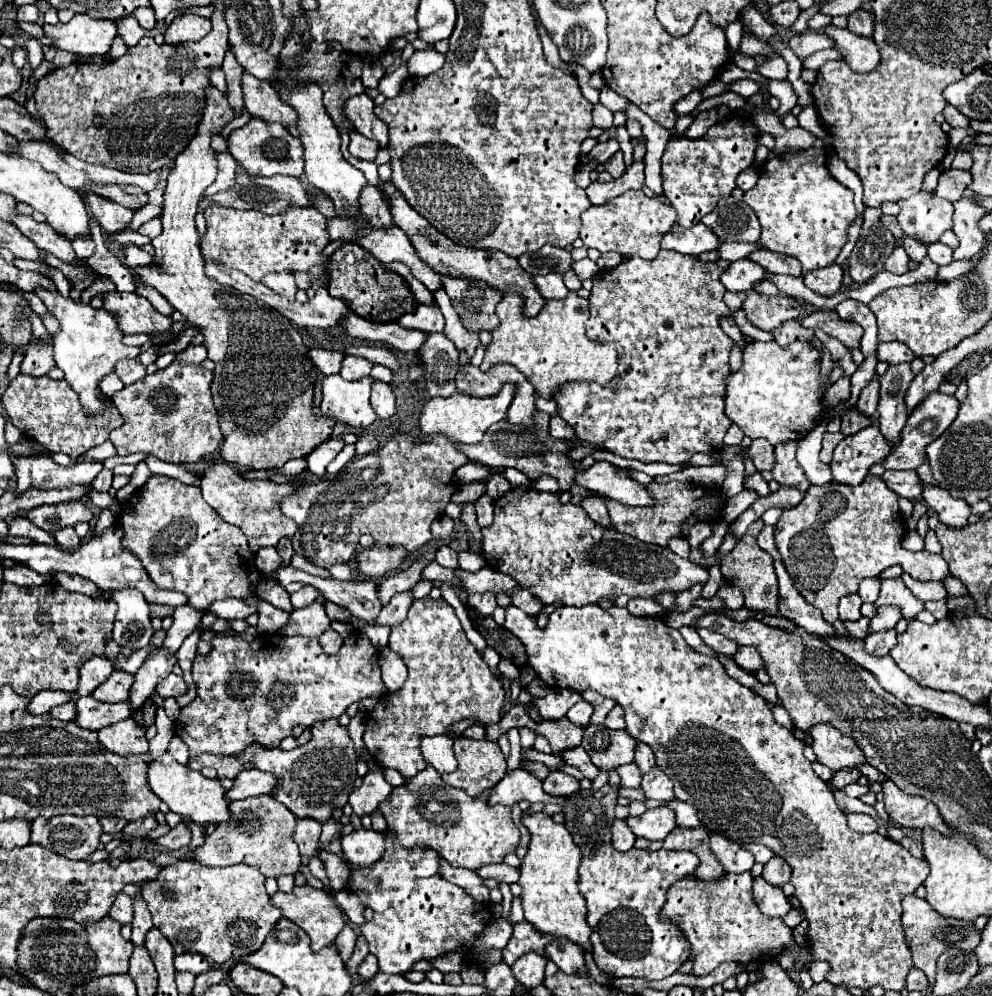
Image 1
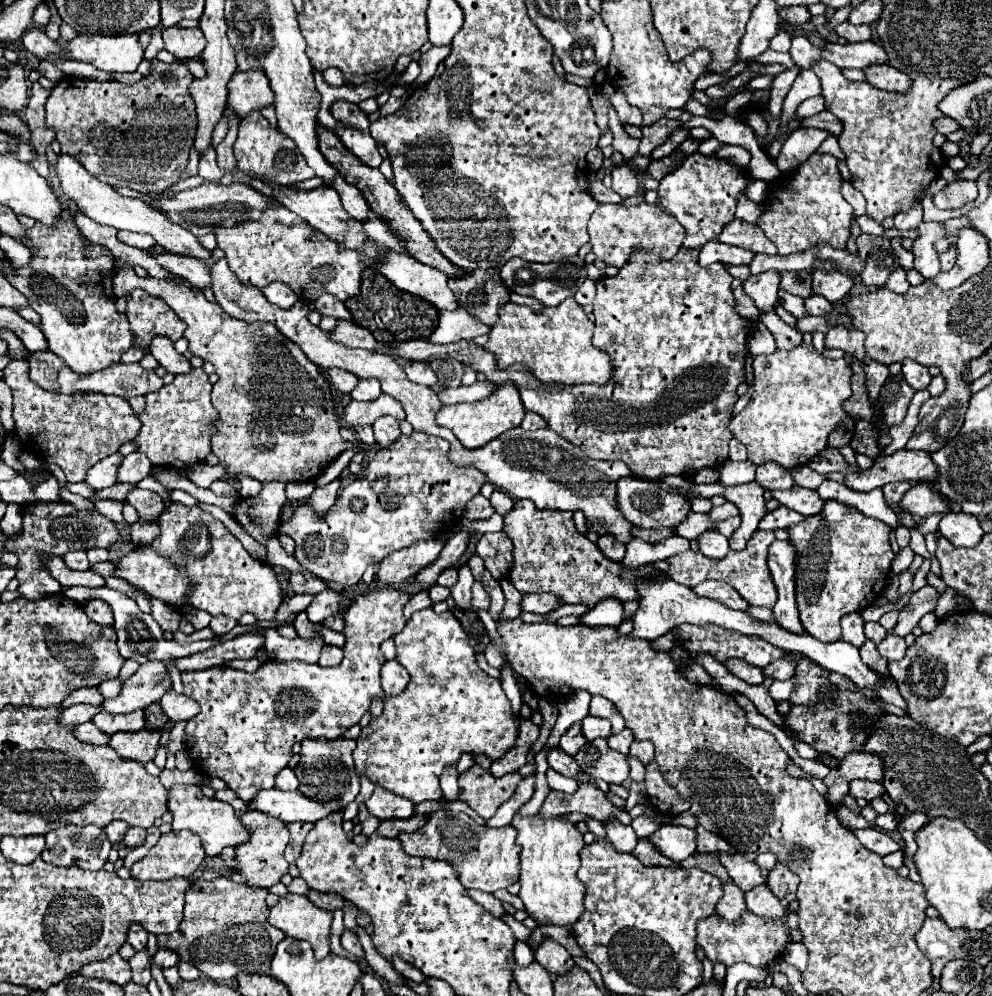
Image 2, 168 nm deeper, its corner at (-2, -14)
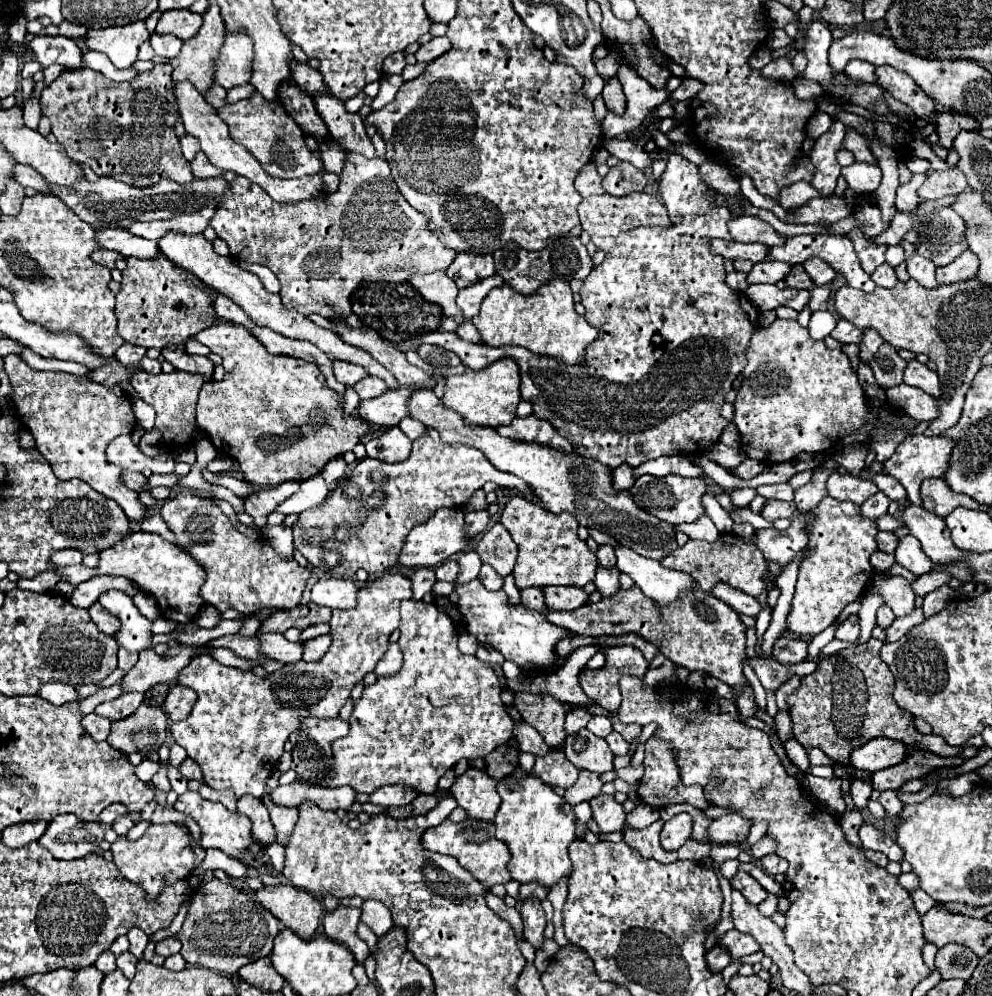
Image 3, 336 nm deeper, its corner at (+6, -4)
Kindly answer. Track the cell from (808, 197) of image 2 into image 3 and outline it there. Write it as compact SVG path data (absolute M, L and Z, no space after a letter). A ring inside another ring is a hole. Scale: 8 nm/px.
M833 122L833 126L821 138L815 140L813 150L809 154L809 162L815 168L809 184L821 194L821 198L829 198L835 192L841 170L841 166L835 160L835 152L841 148L843 138L845 138L845 126L841 122Z

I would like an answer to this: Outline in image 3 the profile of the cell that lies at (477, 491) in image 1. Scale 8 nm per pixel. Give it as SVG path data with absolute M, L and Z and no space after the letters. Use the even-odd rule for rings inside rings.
M477 490L477 492L471 496L469 504L463 506L465 512L477 512L477 510L485 510L485 508L487 508L487 500L485 500L485 492L483 492L483 490Z

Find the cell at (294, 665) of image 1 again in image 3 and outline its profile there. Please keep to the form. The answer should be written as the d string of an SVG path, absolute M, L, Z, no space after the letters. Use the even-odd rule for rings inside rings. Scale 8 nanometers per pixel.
M385 574L373 582L367 582L359 588L359 602L353 610L333 610L333 626L331 626L331 648L317 662L291 662L279 668L277 672L267 674L265 678L257 678L253 672L245 672L239 668L223 666L215 662L211 656L197 656L185 670L179 674L179 684L197 692L197 702L191 714L171 724L171 734L179 746L183 746L201 770L203 780L215 790L231 790L237 798L251 794L261 798L267 790L267 778L277 768L279 758L283 754L283 744L289 734L297 730L301 718L337 718L339 710L351 696L351 690L363 682L363 678L373 672L375 664L387 650L391 632L399 626L399 604L401 600L411 598L411 580L401 574Z

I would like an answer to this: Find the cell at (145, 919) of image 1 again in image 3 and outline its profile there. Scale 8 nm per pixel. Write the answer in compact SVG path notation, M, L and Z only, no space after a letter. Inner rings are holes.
M123 952L121 956L117 956L117 968L123 970L123 974L129 980L133 980L133 976L135 976L135 964L137 964L137 958L131 952Z

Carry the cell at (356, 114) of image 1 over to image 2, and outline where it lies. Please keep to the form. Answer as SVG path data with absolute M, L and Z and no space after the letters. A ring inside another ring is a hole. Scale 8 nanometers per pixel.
M335 100L329 108L331 116L345 124L345 126L351 126L351 128L359 128L359 130L369 130L369 120L367 116L359 110L357 104L351 104L347 100Z

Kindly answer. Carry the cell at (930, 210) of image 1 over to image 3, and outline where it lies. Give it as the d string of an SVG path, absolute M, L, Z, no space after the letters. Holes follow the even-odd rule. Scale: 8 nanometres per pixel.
M915 250L913 256L907 258L907 272L911 274L911 278L915 278L925 288L937 286L933 262L929 262L929 258L923 258L921 254L917 254L917 250Z

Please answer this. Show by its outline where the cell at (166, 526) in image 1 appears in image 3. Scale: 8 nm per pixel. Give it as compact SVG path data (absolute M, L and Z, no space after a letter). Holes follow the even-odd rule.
M183 490L179 496L167 498L159 512L169 530L177 536L177 546L203 564L207 582L201 586L201 598L207 604L221 612L233 608L241 614L253 614L265 606L289 610L299 604L311 570L301 568L293 558L275 554L267 540L243 536L209 498Z

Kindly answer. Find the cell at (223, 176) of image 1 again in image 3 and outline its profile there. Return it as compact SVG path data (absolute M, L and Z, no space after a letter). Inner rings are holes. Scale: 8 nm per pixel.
M185 134L183 138L179 138L181 140L181 152L183 152L183 156L191 162L193 158L195 158L195 154L199 152L199 146L197 146L197 140L193 138L193 136L189 136L189 134Z

